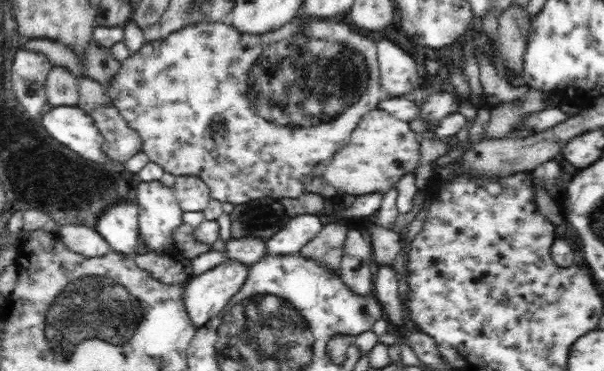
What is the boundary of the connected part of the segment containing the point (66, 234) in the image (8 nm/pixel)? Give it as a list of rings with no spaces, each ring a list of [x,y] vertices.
[[[68,224],[63,225],[59,232],[68,249],[86,258],[97,258],[113,251],[93,226]]]

